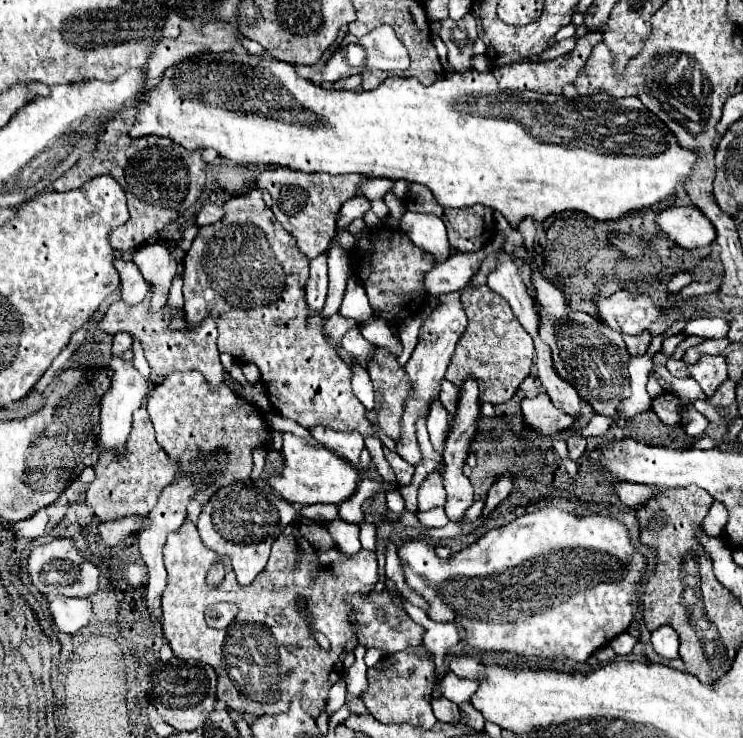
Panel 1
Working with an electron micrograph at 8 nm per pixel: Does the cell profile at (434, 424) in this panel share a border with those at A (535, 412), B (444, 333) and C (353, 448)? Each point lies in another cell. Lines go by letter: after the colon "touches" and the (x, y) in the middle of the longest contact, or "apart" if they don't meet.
A: apart
B: touches (429, 404)
C: apart

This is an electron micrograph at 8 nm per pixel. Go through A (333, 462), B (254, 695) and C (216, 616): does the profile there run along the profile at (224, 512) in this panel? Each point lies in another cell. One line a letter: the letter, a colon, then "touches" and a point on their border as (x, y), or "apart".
A: touches (279, 496)
B: touches (264, 565)
C: apart

